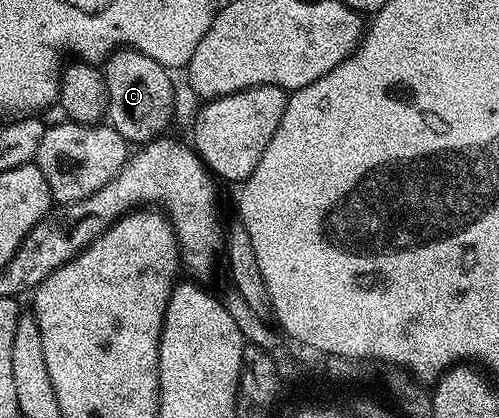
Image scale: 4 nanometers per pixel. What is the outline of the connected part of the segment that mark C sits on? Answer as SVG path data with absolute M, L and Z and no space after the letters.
M123 48L104 61L103 71L109 95L108 123L130 145L144 146L156 140L173 120L173 107L177 104L177 92L173 89L174 73L163 67L155 58Z

